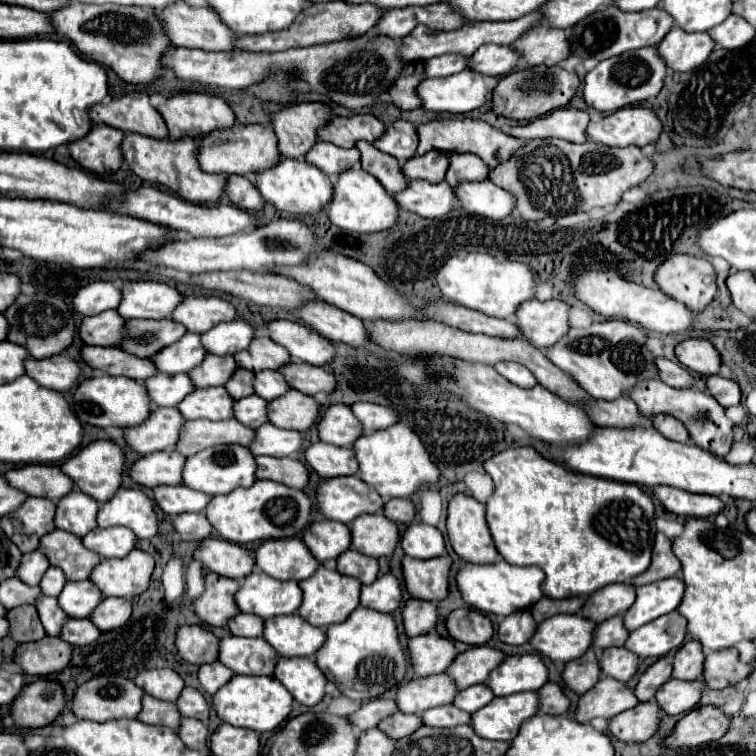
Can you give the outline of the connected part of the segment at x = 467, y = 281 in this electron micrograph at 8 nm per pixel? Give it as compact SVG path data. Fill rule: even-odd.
M471 252L465 258L449 258L437 272L437 284L445 300L493 318L511 318L523 302L535 298L535 274L527 264L517 260L497 260L481 252Z

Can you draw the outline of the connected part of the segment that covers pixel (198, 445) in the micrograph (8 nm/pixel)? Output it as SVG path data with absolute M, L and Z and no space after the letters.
M195 420L185 422L183 426L183 438L179 440L179 450L183 456L193 456L209 446L219 444L239 444L249 448L255 440L255 430L249 426L243 426L239 420L223 420L223 422L211 422L211 420Z

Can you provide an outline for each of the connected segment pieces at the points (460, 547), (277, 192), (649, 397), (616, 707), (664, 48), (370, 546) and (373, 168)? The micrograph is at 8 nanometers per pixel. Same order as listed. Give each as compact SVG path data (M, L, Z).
M457 494L449 502L447 532L459 558L471 564L495 564L501 556L495 550L493 536L485 520L485 504Z
M281 156L271 168L253 174L253 182L269 204L287 214L313 214L323 210L325 204L331 200L331 190L333 190L331 180L317 166L307 164L305 160L295 160L285 156Z
M659 380L659 382L647 382L647 386L639 386L639 390L631 390L631 394L627 396L639 406L639 410L643 410L643 414L669 412L675 418L679 418L687 426L691 440L703 450L709 450L717 456L727 456L735 444L735 424L727 418L725 408L707 392L699 392L695 388L675 390Z
M603 676L591 690L587 690L577 704L577 720L587 724L597 716L603 718L613 718L629 708L635 708L639 700L635 698L633 690L617 682L615 678Z
M675 26L659 44L659 54L663 54L669 68L677 72L689 72L699 68L713 54L715 40L709 32L685 32Z
M363 514L351 524L351 546L373 558L391 556L399 542L399 528L385 514Z
M357 142L355 148L361 152L361 168L373 174L389 194L403 190L407 178L401 174L399 162L393 156L377 150L373 144L367 142Z

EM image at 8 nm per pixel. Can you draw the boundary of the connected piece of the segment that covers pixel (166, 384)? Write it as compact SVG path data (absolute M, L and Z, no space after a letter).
M159 374L155 378L147 378L145 386L151 394L151 402L155 406L177 406L187 394L195 390L189 374Z

